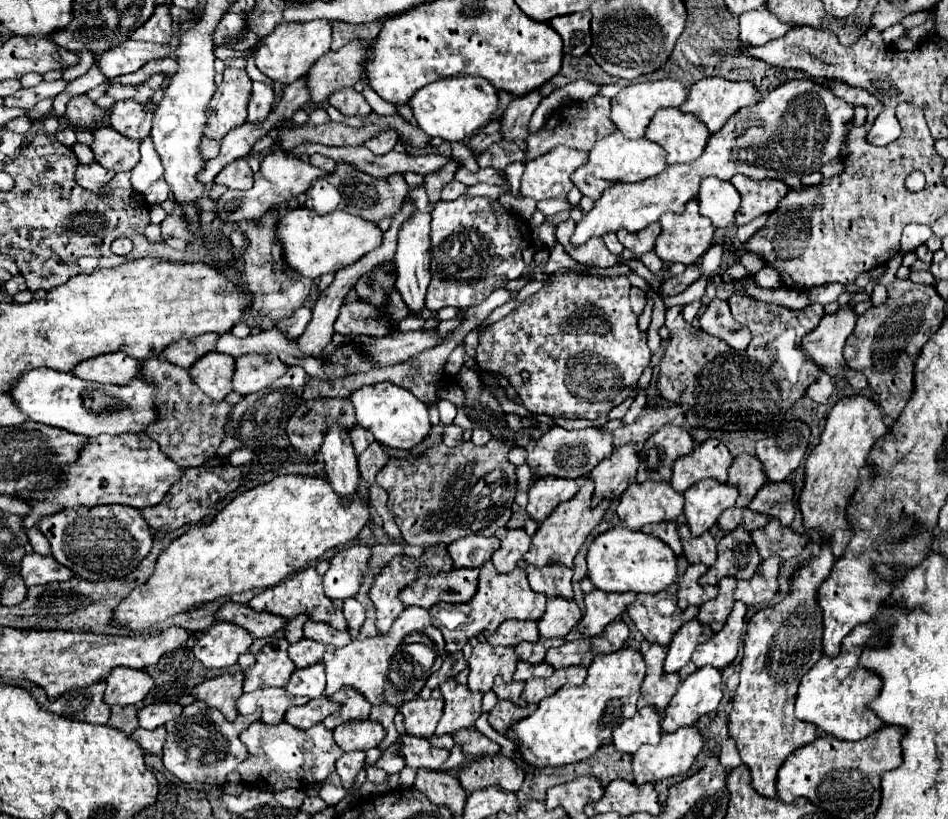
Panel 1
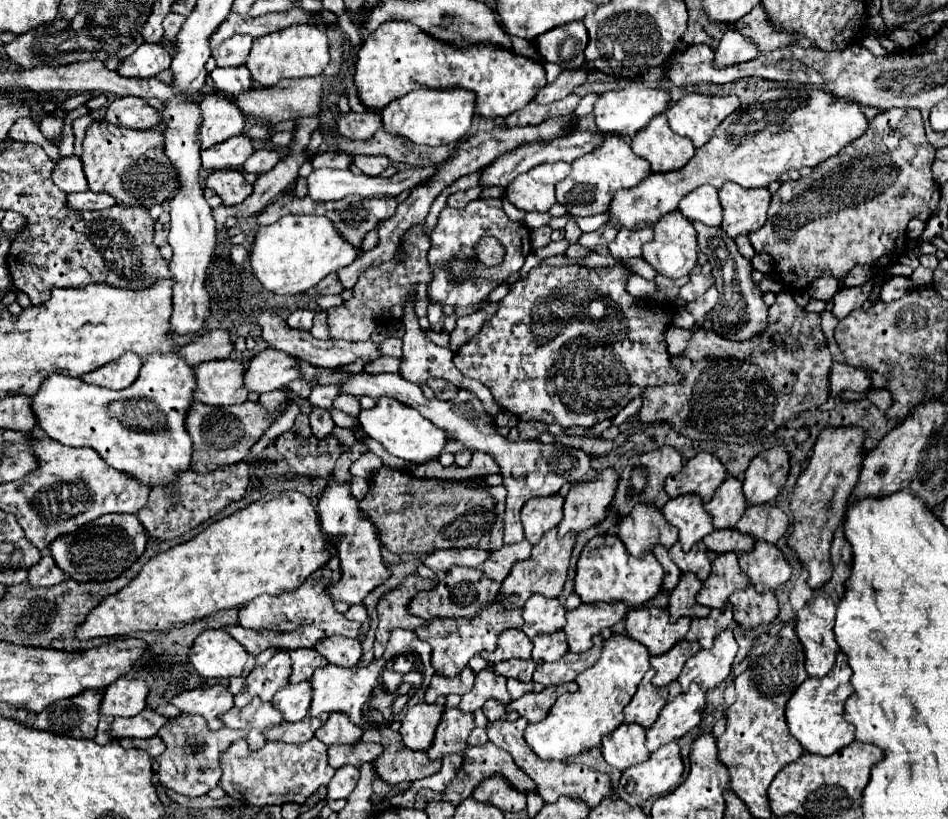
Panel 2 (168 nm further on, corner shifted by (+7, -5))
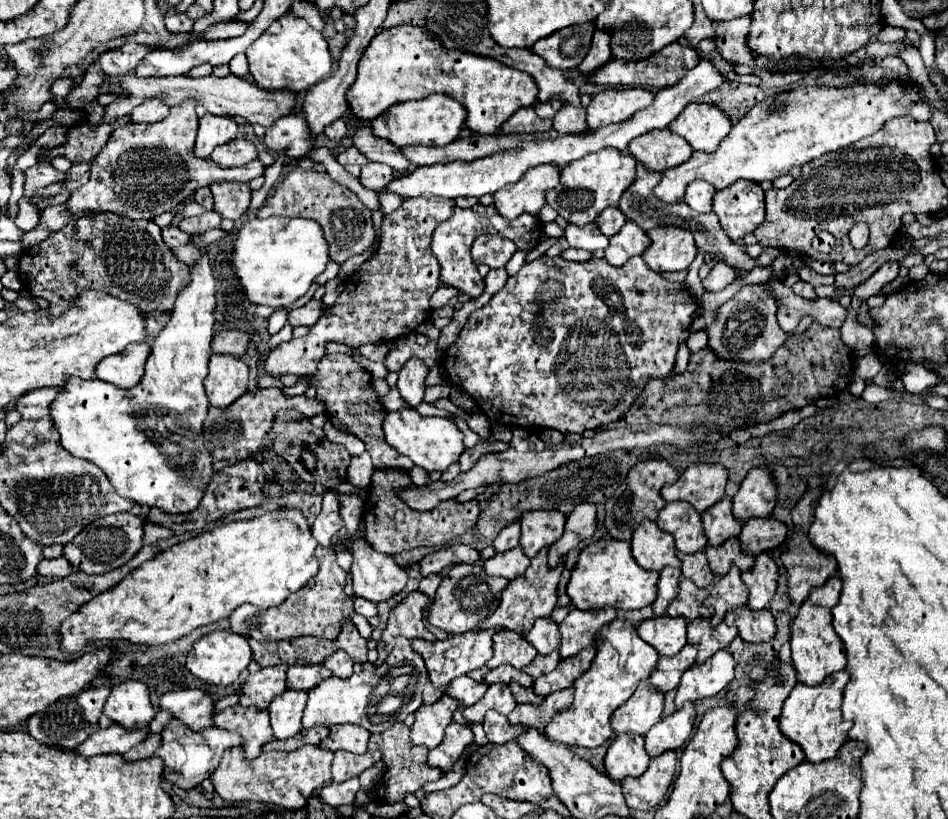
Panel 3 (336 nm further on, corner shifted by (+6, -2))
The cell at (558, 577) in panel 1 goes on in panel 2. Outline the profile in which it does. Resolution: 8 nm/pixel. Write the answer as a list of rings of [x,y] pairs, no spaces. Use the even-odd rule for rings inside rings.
[[[532,595],[524,605],[522,631],[532,639],[538,633],[552,633],[566,625],[566,609],[558,599]]]

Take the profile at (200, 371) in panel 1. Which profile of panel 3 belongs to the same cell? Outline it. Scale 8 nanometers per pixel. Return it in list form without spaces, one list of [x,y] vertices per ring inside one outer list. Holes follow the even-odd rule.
[[[213,354],[209,362],[209,374],[205,378],[205,390],[211,400],[211,406],[227,408],[239,396],[247,392],[249,368],[237,356]]]

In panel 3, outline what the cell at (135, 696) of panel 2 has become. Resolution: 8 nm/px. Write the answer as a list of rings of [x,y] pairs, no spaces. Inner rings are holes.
[[[125,680],[111,688],[103,714],[125,730],[141,730],[149,726],[157,712],[149,702],[147,686],[139,680]]]

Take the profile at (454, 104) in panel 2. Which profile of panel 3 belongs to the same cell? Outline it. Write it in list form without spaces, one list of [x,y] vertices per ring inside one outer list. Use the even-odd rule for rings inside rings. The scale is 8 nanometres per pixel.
[[[433,94],[423,100],[403,102],[391,106],[387,112],[377,116],[371,124],[371,132],[377,138],[389,140],[395,146],[443,146],[459,136],[465,124],[465,108],[459,106],[453,98],[443,94]]]

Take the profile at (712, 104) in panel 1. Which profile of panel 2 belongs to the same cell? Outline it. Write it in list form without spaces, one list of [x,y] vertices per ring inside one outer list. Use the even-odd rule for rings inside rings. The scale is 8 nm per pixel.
[[[686,93],[666,111],[666,117],[674,133],[690,137],[696,147],[702,147],[710,141],[714,129],[738,107],[740,99],[736,95]]]

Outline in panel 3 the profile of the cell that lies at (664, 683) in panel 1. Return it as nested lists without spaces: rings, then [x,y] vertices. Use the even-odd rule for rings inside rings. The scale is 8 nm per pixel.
[[[643,680],[635,694],[619,706],[611,716],[611,726],[615,734],[623,732],[635,732],[635,734],[647,734],[653,724],[661,720],[663,712],[663,694],[653,692],[649,688],[649,680]]]

